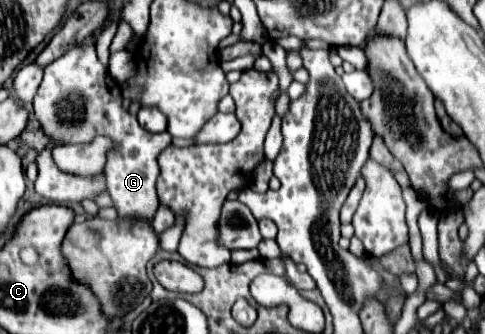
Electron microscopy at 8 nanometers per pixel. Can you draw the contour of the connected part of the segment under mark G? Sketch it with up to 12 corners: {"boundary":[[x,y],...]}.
{"boundary":[[94,37],[44,69],[34,115],[54,145],[108,137],[106,193],[152,221],[158,155]]}

